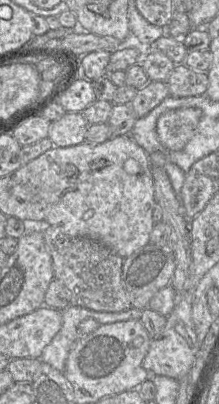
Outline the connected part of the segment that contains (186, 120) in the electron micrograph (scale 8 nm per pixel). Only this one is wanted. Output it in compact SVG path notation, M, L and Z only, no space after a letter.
M179 108L163 113L156 123L160 143L169 151L182 150L194 136L201 117L199 108Z

